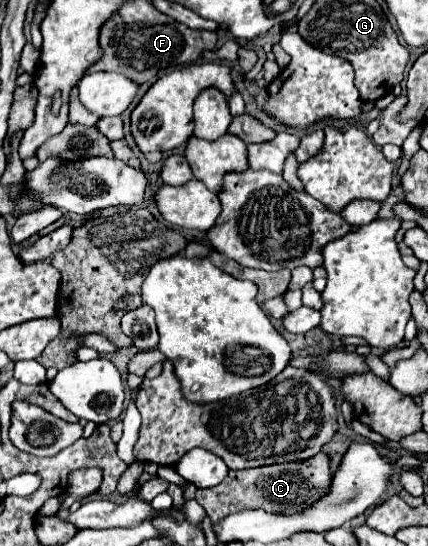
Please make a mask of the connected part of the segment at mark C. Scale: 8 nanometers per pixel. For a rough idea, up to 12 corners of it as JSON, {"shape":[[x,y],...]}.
{"shape":[[325,453],[229,471],[197,489],[211,521],[247,507],[295,513],[329,491]]}

